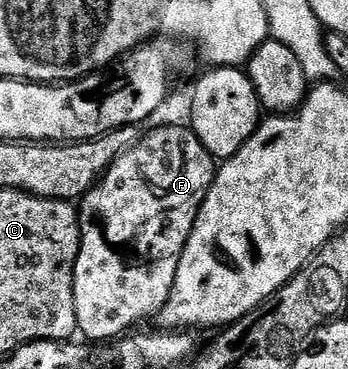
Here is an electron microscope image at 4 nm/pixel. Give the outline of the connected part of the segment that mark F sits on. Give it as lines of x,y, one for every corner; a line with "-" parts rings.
164,125
161,129
145,132
132,148
121,153
114,159
114,163
104,172
104,176
84,194
78,205
80,215
80,250
78,259
74,263
74,315
79,336
89,337
92,341
112,341
123,338
129,331
135,330
144,320
155,318
157,313
170,299
170,291
174,287
174,279
178,275
178,263
182,251
192,234
194,223
198,219
198,211
210,191
216,178
218,162
202,147
202,143
191,128
180,125

